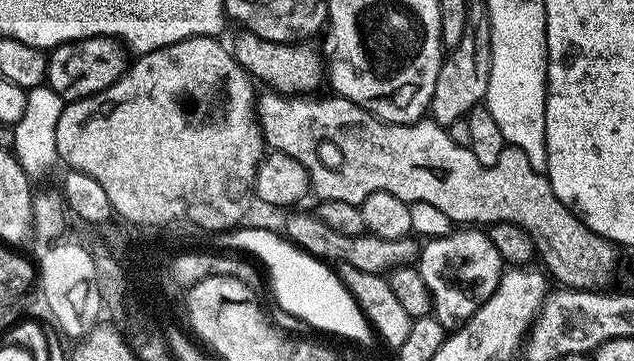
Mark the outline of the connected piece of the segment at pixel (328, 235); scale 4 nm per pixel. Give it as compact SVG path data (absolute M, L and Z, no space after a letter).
M296 208L285 213L282 234L288 241L293 242L295 246L300 247L307 254L312 254L316 258L327 260L332 264L345 262L354 268L362 268L362 272L374 272L375 274L384 274L395 266L407 266L417 261L418 242L415 237L382 240L367 232L360 235L346 235L330 228L330 225L324 223L316 212L307 214L306 211L300 209L304 208Z

